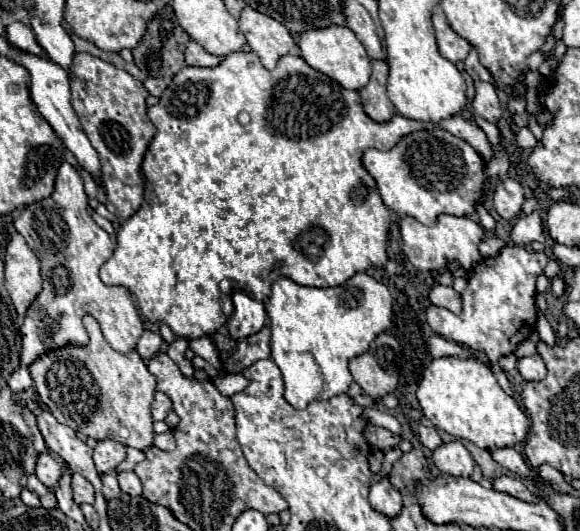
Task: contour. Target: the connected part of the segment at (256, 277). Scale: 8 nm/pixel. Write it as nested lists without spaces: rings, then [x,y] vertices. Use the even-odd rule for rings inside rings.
[[[254,52],[228,54],[220,62],[220,66],[214,66],[214,68],[186,66],[172,78],[170,86],[162,92],[160,102],[156,106],[148,108],[148,118],[156,124],[158,132],[154,134],[154,138],[144,154],[144,160],[142,160],[142,176],[146,180],[144,182],[146,184],[144,186],[144,202],[136,214],[132,214],[128,220],[124,220],[120,224],[118,234],[116,234],[116,242],[118,242],[116,250],[114,250],[112,258],[108,262],[104,262],[104,266],[100,268],[100,278],[106,286],[128,288],[134,294],[138,308],[142,310],[142,314],[146,316],[148,322],[168,324],[170,330],[178,338],[184,338],[184,340],[192,340],[192,338],[198,340],[198,338],[210,336],[218,328],[222,328],[234,310],[234,306],[232,306],[234,290],[250,292],[252,298],[262,302],[264,298],[270,296],[270,286],[280,276],[290,278],[292,282],[296,282],[300,286],[326,288],[326,286],[344,284],[356,272],[364,272],[368,268],[378,268],[378,266],[386,264],[386,260],[388,260],[386,240],[388,240],[388,228],[390,228],[390,212],[378,194],[374,178],[364,170],[364,166],[360,162],[362,152],[366,148],[388,150],[398,142],[398,138],[402,138],[410,132],[440,126],[440,128],[448,130],[450,134],[466,140],[484,158],[486,164],[492,160],[490,142],[488,142],[486,134],[482,132],[482,128],[478,128],[474,122],[468,122],[462,116],[454,116],[440,124],[424,124],[424,122],[408,120],[408,118],[396,114],[390,122],[376,124],[364,114],[358,92],[342,88],[338,82],[334,82],[326,74],[310,68],[300,56],[290,56],[290,54],[282,56],[274,70],[266,70]]]

